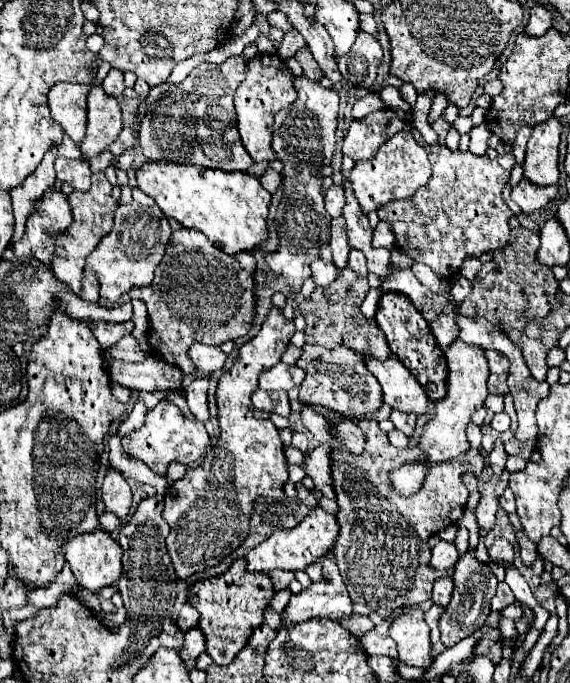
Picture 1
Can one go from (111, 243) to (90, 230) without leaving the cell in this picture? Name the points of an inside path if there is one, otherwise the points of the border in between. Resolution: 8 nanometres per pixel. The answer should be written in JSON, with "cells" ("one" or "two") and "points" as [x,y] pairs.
{"cells":"two","points":[[100,302],[98,279],[94,276],[94,273],[91,273],[86,268],[86,260],[102,241],[102,238],[110,233],[119,205]]}

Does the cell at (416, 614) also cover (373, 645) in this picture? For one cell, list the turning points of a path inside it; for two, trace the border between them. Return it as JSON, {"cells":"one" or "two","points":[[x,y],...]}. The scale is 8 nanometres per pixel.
{"cells":"two","points":[[389,635],[392,637],[392,640],[394,640],[394,642],[398,645],[398,658],[400,659],[400,661]]}

